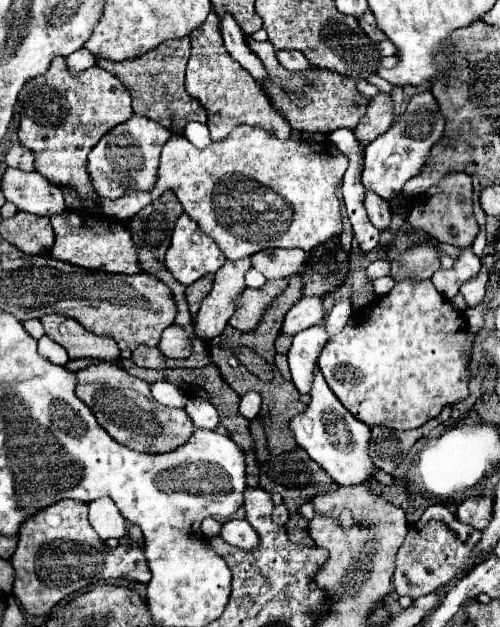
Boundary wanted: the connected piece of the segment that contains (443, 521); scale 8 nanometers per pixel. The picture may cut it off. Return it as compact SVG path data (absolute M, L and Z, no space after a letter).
M431 505L421 515L421 519L409 527L405 543L397 553L397 567L393 573L395 591L399 595L409 595L411 599L417 599L449 583L463 569L473 565L471 553L475 551L477 541L481 541L481 531L457 521L457 517L445 505Z

